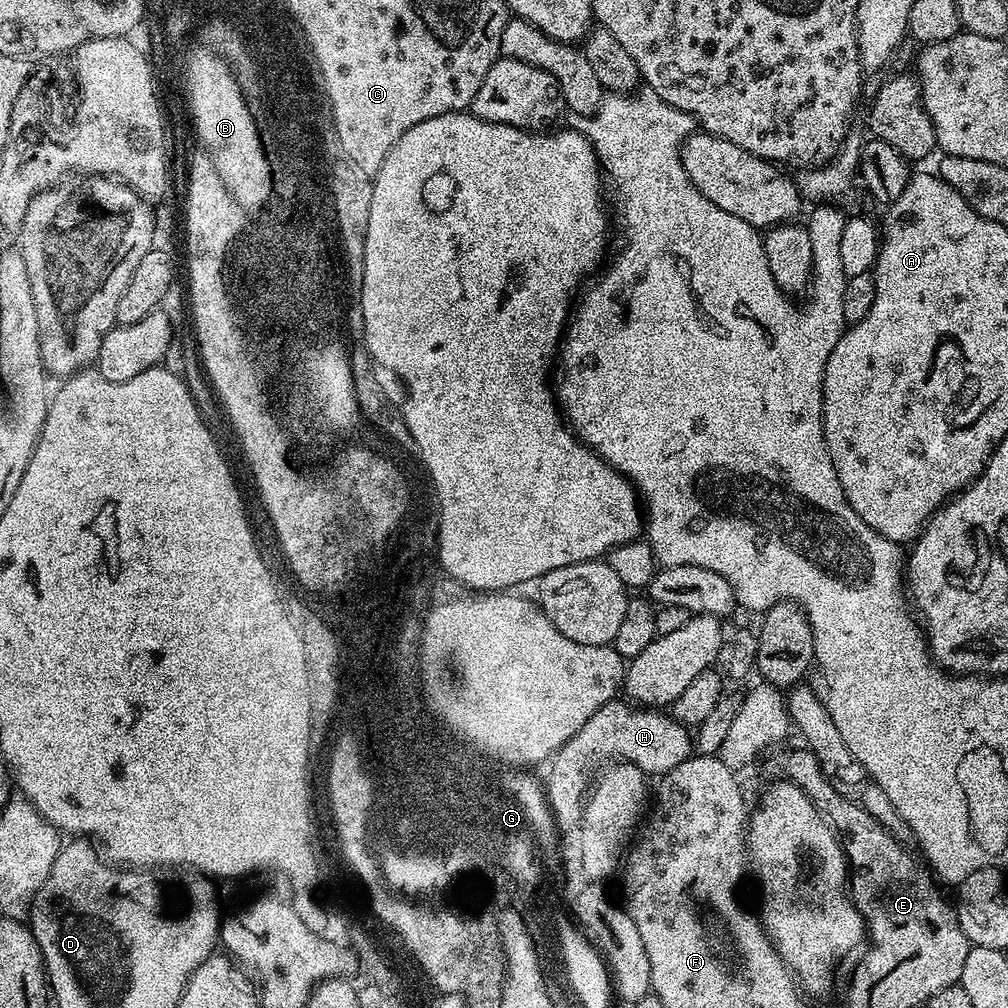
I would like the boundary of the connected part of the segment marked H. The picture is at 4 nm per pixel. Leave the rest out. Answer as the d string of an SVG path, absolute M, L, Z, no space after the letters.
M613 698L594 710L582 730L567 737L550 760L552 769L548 772L548 780L546 778L546 791L548 804L561 833L575 833L579 829L586 799L584 760L594 759L599 752L609 752L610 755L617 756L617 761L637 764L649 777L660 778L693 755L694 740L689 729L664 710L637 706L620 698Z

